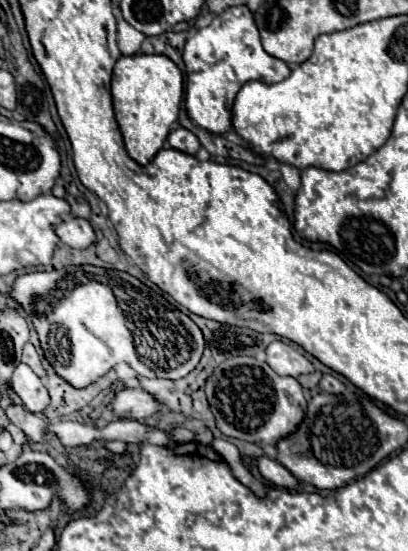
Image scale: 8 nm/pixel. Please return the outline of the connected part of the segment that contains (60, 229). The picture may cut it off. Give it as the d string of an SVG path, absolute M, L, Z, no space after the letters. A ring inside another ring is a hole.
M69 217L61 225L57 225L55 233L65 245L73 249L87 249L95 241L95 231L91 223L85 219L77 219L77 217Z

